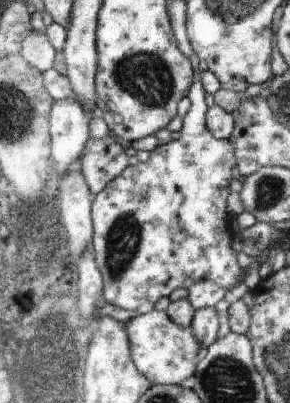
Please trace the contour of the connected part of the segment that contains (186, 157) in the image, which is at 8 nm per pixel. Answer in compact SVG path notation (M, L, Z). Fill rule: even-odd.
M194 71L194 80L190 89L189 99L191 106L186 116L183 117L183 127L180 131L180 139L161 143L150 153L150 158L146 162L138 163L135 166L127 166L116 178L113 178L97 195L92 197L92 220L93 239L92 245L95 252L94 258L98 265L104 289L104 299L114 306L134 311L143 315L149 313L156 300L162 296L168 296L175 288L182 287L189 289L198 281L206 279L215 282L227 291L238 286L238 276L240 276L240 266L236 260L233 248L230 248L230 229L228 228L228 214L226 214L226 198L230 194L228 184L232 180L232 168L234 168L234 148L229 139L217 139L207 126L208 107L204 101L205 89L201 82L201 73Z

